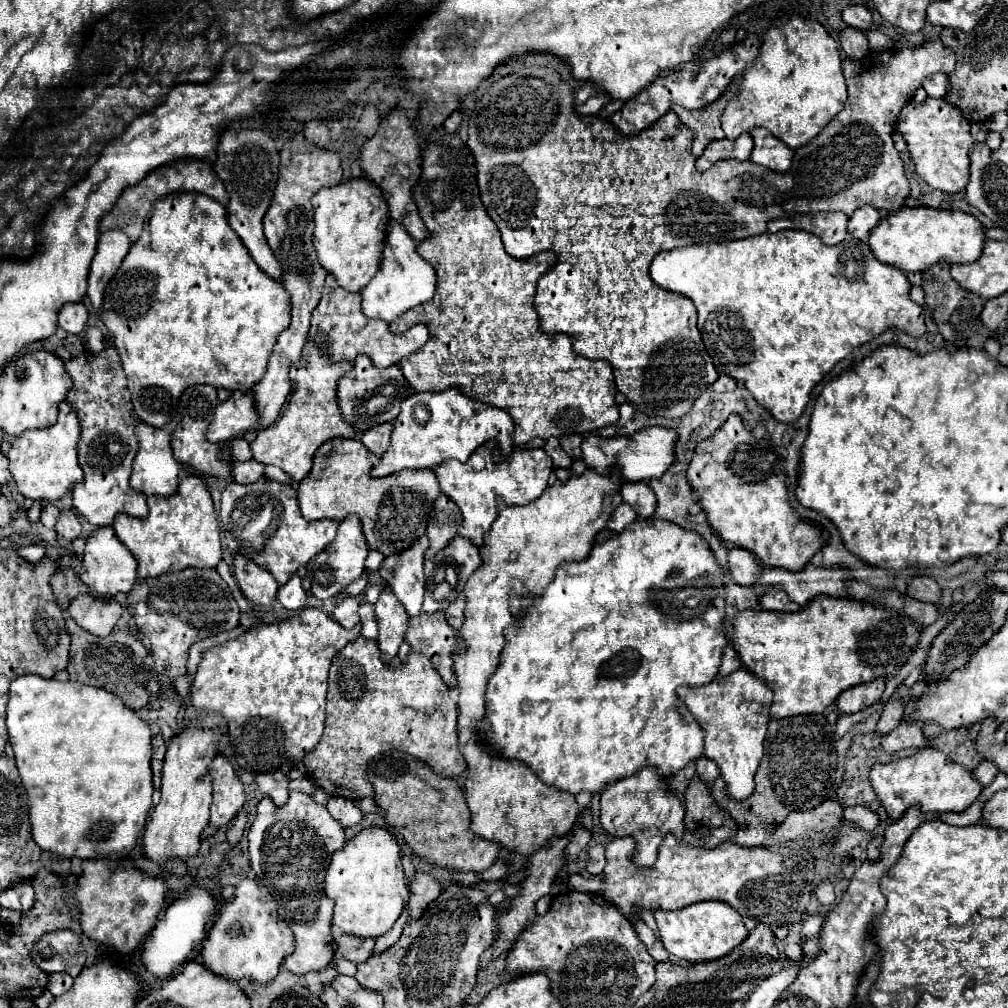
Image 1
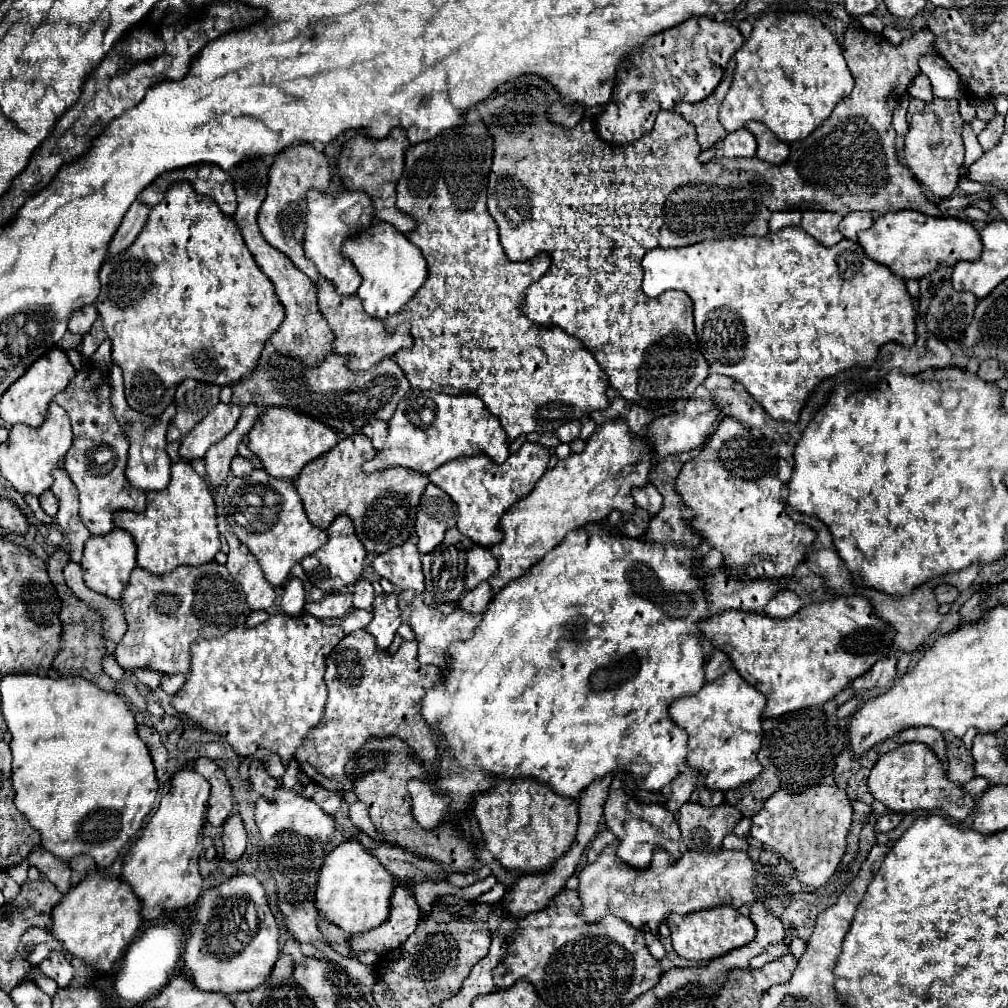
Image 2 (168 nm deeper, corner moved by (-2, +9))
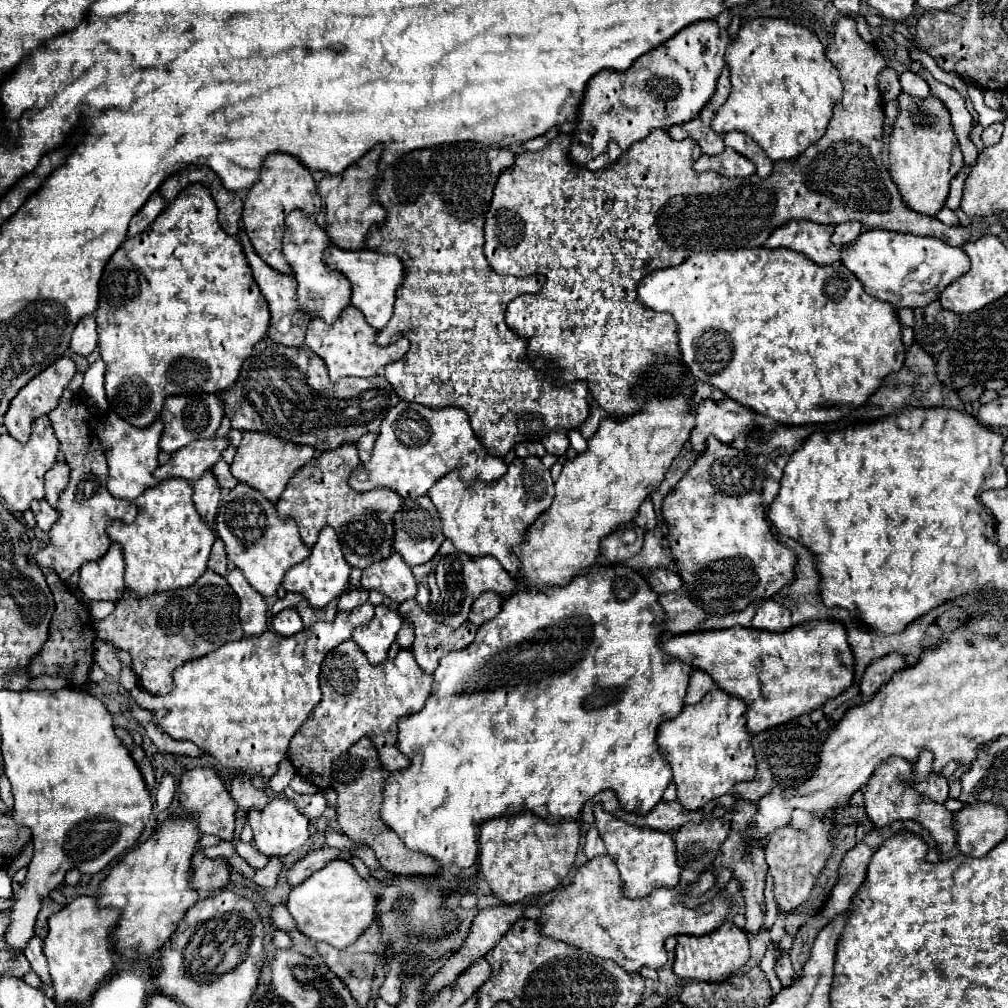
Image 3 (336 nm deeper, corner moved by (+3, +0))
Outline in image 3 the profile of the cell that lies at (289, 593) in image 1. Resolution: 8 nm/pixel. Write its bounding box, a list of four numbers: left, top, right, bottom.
[273,608,303,636]

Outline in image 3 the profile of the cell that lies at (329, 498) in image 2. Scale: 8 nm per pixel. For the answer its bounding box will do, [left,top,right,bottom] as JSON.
[277,444,403,568]

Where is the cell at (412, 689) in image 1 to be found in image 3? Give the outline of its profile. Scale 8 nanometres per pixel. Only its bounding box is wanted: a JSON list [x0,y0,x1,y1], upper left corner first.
[287,640,431,790]

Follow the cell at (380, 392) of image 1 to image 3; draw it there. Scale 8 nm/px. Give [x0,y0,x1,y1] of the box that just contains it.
[219,338,399,450]

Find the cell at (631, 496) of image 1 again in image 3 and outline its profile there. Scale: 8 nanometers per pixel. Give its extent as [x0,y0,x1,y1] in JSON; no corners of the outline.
[635,498,657,530]

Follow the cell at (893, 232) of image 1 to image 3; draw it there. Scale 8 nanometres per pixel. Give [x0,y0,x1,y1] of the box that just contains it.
[841,230,971,308]

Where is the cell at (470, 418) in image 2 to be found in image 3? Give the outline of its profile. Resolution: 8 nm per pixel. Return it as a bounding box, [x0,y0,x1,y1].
[349,402,507,498]

